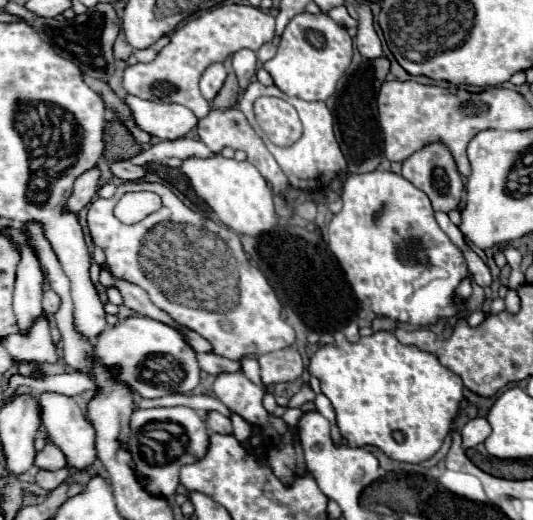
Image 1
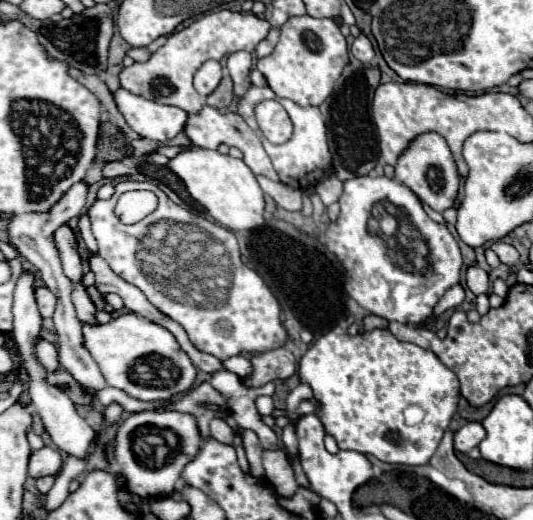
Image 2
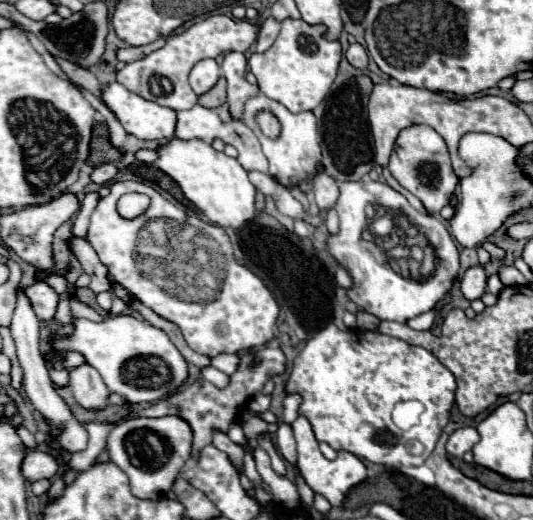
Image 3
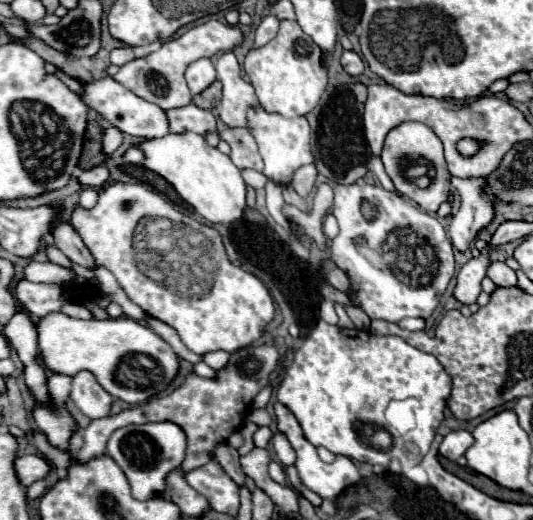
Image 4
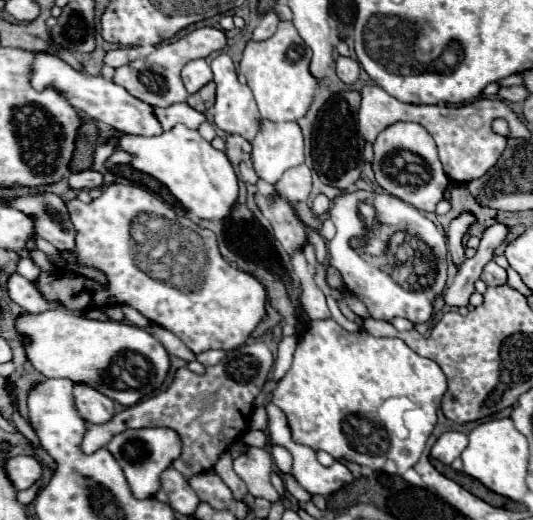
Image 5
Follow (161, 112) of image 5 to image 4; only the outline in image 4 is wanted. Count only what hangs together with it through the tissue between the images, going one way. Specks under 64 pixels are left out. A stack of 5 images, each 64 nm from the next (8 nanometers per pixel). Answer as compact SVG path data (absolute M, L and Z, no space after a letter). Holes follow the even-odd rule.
M194 104L180 106L176 110L166 110L168 114L168 126L170 132L196 132L196 134L206 134L206 130L216 130L216 116L210 110L202 110Z

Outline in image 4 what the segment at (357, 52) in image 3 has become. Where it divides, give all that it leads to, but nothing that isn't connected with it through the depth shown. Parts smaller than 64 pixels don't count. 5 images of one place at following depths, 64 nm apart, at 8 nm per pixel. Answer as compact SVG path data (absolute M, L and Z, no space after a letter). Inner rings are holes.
M344 52L340 62L342 62L342 68L346 70L346 74L350 74L350 76L360 76L364 72L364 62L354 52Z

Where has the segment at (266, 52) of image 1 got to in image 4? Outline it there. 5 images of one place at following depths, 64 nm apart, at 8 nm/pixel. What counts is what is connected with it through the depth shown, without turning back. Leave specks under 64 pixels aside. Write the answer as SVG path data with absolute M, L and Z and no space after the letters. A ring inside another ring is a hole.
M268 14L268 16L264 16L262 18L262 22L258 24L258 28L256 28L256 38L254 38L254 44L260 48L260 46L264 46L264 44L268 44L274 36L276 36L276 32L278 32L278 24L280 24L280 20L274 16L274 14Z

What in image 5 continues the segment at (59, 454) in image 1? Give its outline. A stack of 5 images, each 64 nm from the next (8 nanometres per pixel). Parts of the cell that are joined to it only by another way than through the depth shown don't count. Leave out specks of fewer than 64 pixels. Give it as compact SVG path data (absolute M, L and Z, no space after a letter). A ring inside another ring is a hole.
M14 456L4 462L4 470L8 480L16 490L26 490L34 482L40 480L42 468L32 456Z

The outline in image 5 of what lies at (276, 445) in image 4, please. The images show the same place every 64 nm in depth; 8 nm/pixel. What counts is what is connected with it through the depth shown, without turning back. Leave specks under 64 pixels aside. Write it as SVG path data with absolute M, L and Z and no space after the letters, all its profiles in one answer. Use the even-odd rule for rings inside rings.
M276 446L276 448L270 448L270 456L272 456L272 460L274 460L274 464L276 464L280 474L290 474L290 470L292 470L292 456L290 456L288 450Z

